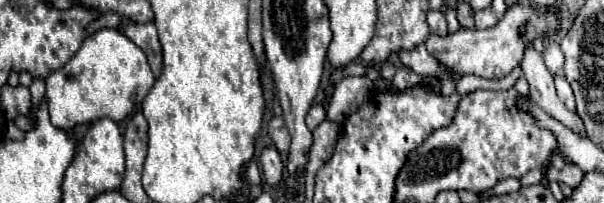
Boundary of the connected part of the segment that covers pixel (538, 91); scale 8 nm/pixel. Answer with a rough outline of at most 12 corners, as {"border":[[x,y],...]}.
{"border":[[528,45],[520,65],[530,97],[552,119],[586,137],[582,119],[560,103],[542,55]]}

